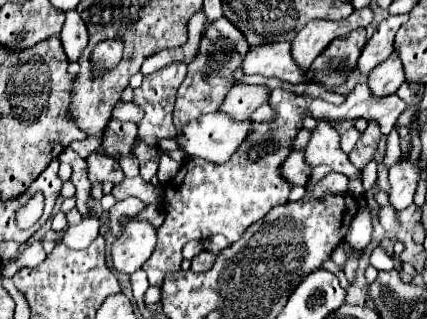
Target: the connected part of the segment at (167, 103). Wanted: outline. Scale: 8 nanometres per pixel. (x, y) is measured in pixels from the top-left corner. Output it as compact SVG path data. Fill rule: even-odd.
M172 63L156 73L150 73L144 77L142 85L138 89L134 89L134 103L138 107L144 109L144 119L138 127L138 137L140 141L148 143L148 145L156 145L160 139L174 139L176 127L172 123L172 109L174 109L174 101L176 101L176 91L180 87L180 83L186 77L186 65L184 63Z

